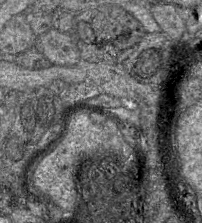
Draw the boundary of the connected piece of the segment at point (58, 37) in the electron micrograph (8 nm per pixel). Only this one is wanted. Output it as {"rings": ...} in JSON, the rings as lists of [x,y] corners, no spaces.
{"rings":[[[54,28],[37,37],[35,47],[52,65],[71,67],[81,60],[70,34]]]}

